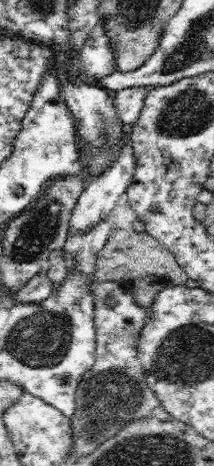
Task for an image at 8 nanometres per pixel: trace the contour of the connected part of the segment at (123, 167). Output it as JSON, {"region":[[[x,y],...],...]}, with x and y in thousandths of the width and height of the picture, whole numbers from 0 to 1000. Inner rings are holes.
{"region":[[[584,305],[519,358],[505,358],[444,384],[402,393],[383,416],[369,421],[360,440],[341,448],[332,470],[322,470],[322,498],[369,498],[369,502],[393,496],[411,498],[421,487],[463,481],[472,472],[500,470],[565,416],[589,414],[589,406],[603,401],[612,384],[621,384],[621,371],[631,371],[631,354],[640,354],[640,343],[621,335],[612,309]]]}

